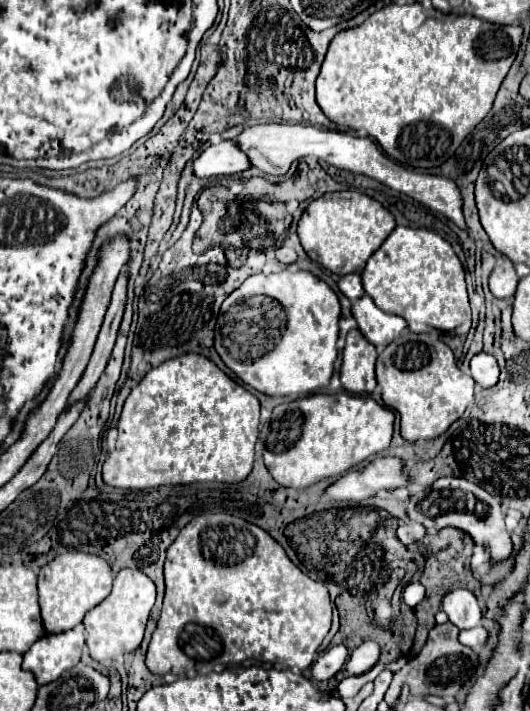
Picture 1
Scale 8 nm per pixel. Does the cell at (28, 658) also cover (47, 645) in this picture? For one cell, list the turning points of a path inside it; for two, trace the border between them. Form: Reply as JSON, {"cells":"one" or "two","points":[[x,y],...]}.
{"cells":"one","points":[[36,649]]}

